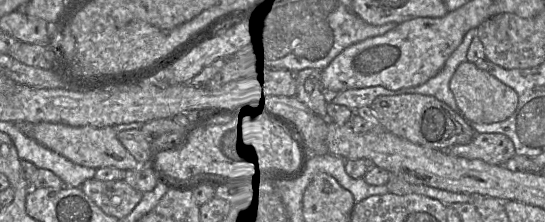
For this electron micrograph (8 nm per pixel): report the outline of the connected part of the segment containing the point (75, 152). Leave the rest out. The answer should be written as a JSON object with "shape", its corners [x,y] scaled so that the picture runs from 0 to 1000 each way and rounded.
{"shape":[[[75,550],[61,559],[57,622],[81,662],[152,752],[174,766],[202,752],[233,770],[251,761],[257,748],[218,640],[215,595],[206,572],[130,572],[112,554]]]}

